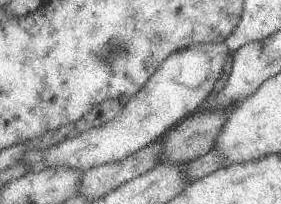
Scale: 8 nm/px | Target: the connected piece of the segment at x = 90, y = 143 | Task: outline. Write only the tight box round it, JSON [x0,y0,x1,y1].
[24,42,227,172]

